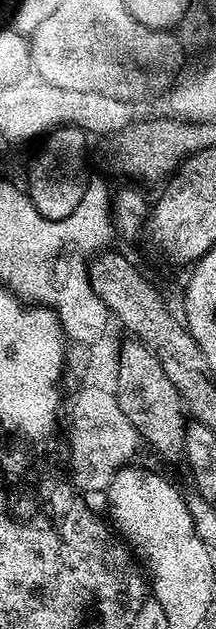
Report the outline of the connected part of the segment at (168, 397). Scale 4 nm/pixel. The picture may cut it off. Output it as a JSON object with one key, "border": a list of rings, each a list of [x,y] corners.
{"border":[[[136,341],[121,343],[117,353],[115,370],[115,394],[123,414],[141,434],[146,444],[153,446],[165,459],[180,460],[185,453],[185,428],[187,415],[183,410],[181,394],[171,385],[171,377],[163,373],[159,357],[147,349],[147,345]]]}

